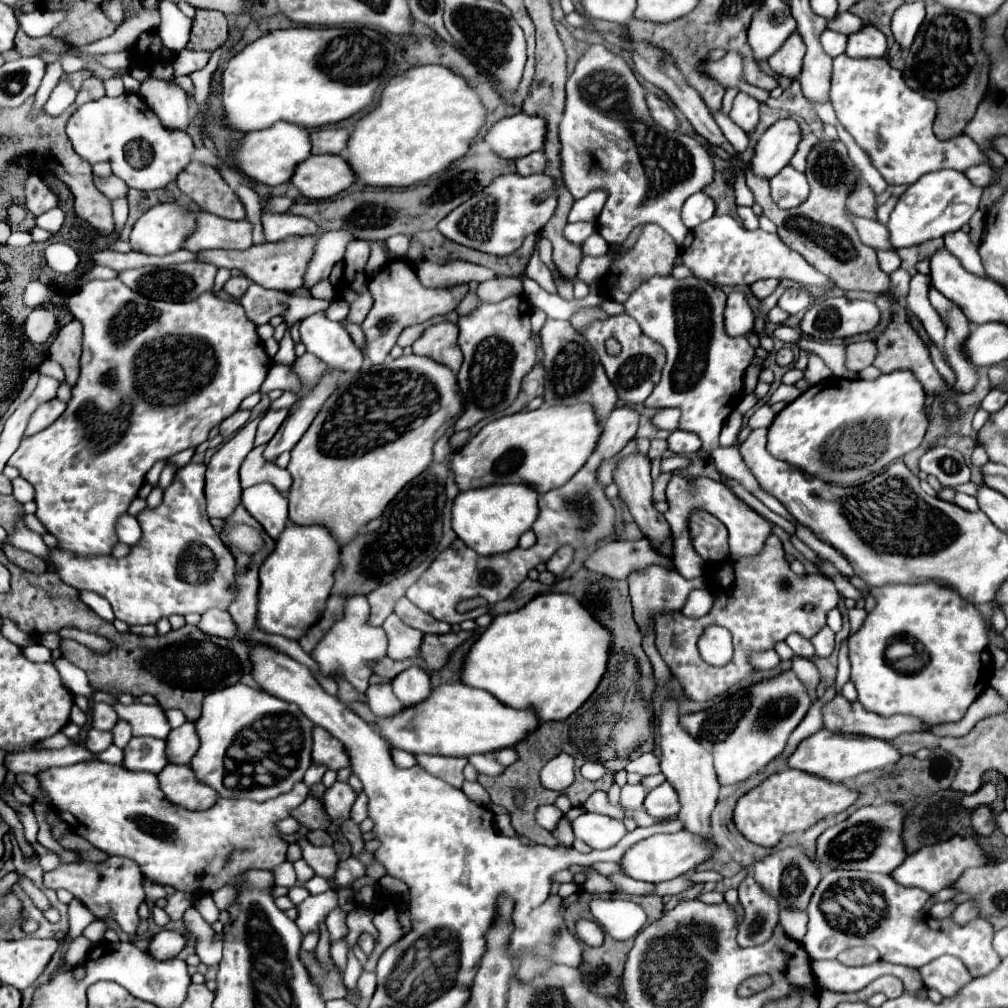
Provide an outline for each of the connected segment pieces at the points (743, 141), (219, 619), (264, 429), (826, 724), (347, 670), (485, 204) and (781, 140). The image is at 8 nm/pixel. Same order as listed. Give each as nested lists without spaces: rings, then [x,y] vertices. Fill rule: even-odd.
[[[721,111],[715,113],[715,121],[717,121],[717,125],[719,125],[721,131],[723,131],[723,135],[727,137],[727,141],[733,145],[733,149],[735,149],[737,153],[741,153],[741,151],[747,149],[749,139],[747,139],[747,133],[745,133],[741,127],[737,127],[737,125],[735,125],[727,115],[723,115]]]
[[[209,609],[201,615],[201,621],[199,621],[199,627],[209,633],[209,635],[217,635],[217,637],[225,637],[229,639],[229,635],[233,637],[239,637],[241,631],[237,629],[237,625],[233,623],[231,615],[223,609]]]
[[[269,409],[257,429],[257,437],[255,437],[255,445],[263,445],[269,443],[273,439],[273,435],[277,433],[277,429],[281,427],[281,423],[285,421],[285,417],[289,415],[289,409]]]
[[[835,695],[821,707],[823,713],[823,729],[841,731],[849,735],[869,735],[875,739],[893,739],[901,733],[923,731],[929,725],[921,719],[911,719],[909,715],[893,715],[881,717],[877,713],[865,711],[861,703],[847,701],[841,695]]]
[[[365,595],[349,597],[341,623],[335,623],[329,629],[329,635],[325,635],[325,639],[321,639],[321,643],[315,647],[315,651],[311,655],[319,663],[319,669],[323,671],[323,675],[333,677],[333,673],[341,673],[351,685],[369,685],[371,669],[367,663],[387,655],[387,639],[385,639],[385,631],[381,627],[367,625],[367,617],[369,617],[367,597]]]
[[[499,175],[475,193],[469,201],[453,209],[445,219],[439,221],[437,229],[455,243],[461,243],[465,247],[485,251],[491,255],[509,255],[517,251],[523,243],[523,239],[529,233],[539,233],[543,225],[551,219],[557,205],[557,193],[553,189],[553,179],[547,175]],[[541,193],[549,193],[545,201],[535,201]]]
[[[781,119],[771,125],[755,145],[749,163],[753,175],[759,179],[771,179],[777,175],[777,171],[789,165],[789,159],[793,157],[799,143],[799,135],[799,125],[791,119]]]

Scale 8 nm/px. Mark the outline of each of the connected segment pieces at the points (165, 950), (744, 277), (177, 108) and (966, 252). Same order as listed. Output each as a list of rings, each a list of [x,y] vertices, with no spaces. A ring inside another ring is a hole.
[[[161,931],[151,939],[147,953],[157,961],[169,961],[169,959],[177,957],[177,953],[183,947],[185,947],[183,935],[179,935],[175,931]]]
[[[713,215],[705,223],[689,231],[681,249],[683,265],[687,265],[699,279],[713,285],[751,285],[759,279],[795,279],[811,285],[829,285],[831,281],[815,271],[797,251],[789,249],[777,235],[763,229],[747,231],[731,215]]]
[[[147,79],[141,85],[139,95],[153,111],[157,111],[157,117],[161,117],[161,121],[165,121],[169,127],[185,129],[193,119],[187,95],[175,83]]]
[[[953,231],[949,235],[945,235],[945,247],[949,253],[953,253],[961,265],[975,273],[975,275],[981,275],[981,277],[987,277],[985,269],[983,269],[983,264],[979,255],[977,255],[977,245],[973,245],[969,241],[969,235],[963,233],[963,231]]]

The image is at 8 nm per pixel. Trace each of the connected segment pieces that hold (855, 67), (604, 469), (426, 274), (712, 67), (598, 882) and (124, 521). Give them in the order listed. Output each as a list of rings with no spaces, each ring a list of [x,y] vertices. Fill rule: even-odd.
[[[835,57],[831,103],[843,129],[869,155],[873,167],[889,185],[913,185],[921,175],[931,171],[965,171],[965,167],[971,167],[971,163],[989,163],[967,135],[959,135],[949,141],[939,141],[935,137],[933,121],[937,115],[937,105],[931,99],[925,99],[921,93],[909,89],[901,77],[901,71],[893,69],[885,57]]]
[[[611,457],[611,459],[605,459],[605,461],[599,465],[599,469],[597,469],[597,481],[599,481],[599,485],[607,487],[607,485],[613,481],[611,471],[613,471],[615,463],[617,463],[617,457]]]
[[[421,261],[417,265],[417,275],[421,281],[429,287],[445,287],[461,281],[473,281],[473,279],[495,279],[499,273],[483,267],[483,265],[473,265],[467,261],[449,261],[449,263],[431,263],[431,261]]]
[[[737,51],[727,52],[717,63],[708,62],[702,65],[701,71],[709,75],[713,81],[717,81],[719,85],[723,85],[725,89],[745,91],[745,93],[753,95],[755,99],[759,99],[759,103],[765,103],[769,97],[767,91],[745,83],[745,79],[743,79],[743,57]]]
[[[585,871],[585,875],[587,875],[587,881],[583,883],[583,889],[585,891],[589,891],[589,893],[599,893],[599,895],[605,895],[605,893],[609,893],[609,895],[613,895],[615,893],[615,887],[607,881],[607,877],[603,877],[603,875],[599,875],[599,873],[593,873],[593,871]]]
[[[129,513],[121,515],[117,521],[117,537],[121,543],[135,545],[141,539],[141,527],[139,527],[137,517],[133,517]]]

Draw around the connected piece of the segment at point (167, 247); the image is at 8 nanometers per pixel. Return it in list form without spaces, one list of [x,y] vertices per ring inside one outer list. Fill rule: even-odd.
[[[179,203],[155,205],[145,215],[141,215],[141,219],[135,223],[135,227],[131,231],[131,239],[129,239],[131,251],[139,251],[143,255],[155,255],[155,257],[169,255],[181,247],[181,243],[185,241],[185,237],[189,233],[193,233],[193,229],[195,229],[193,207],[179,205]]]

